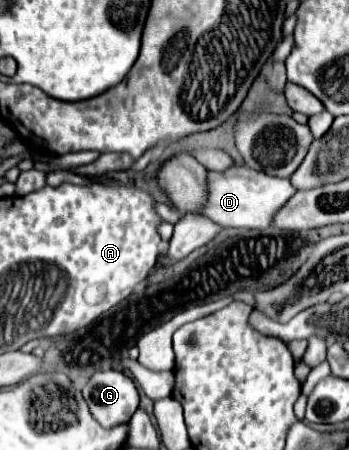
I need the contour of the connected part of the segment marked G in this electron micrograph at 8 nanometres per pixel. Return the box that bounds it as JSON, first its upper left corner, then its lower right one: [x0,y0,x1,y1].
[83,370,139,428]

